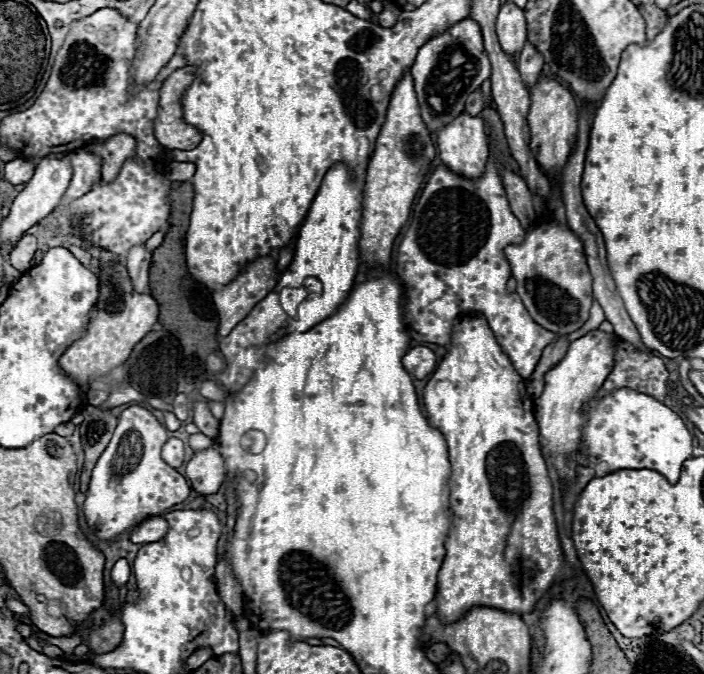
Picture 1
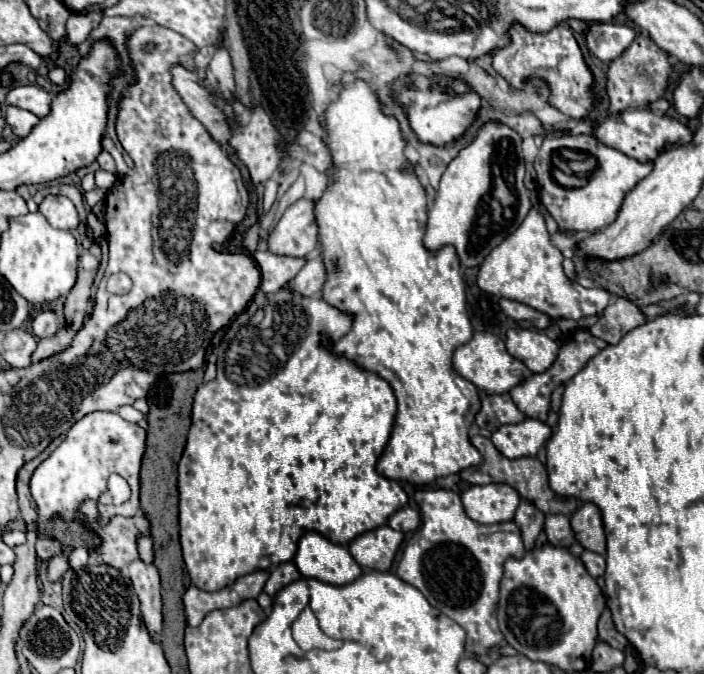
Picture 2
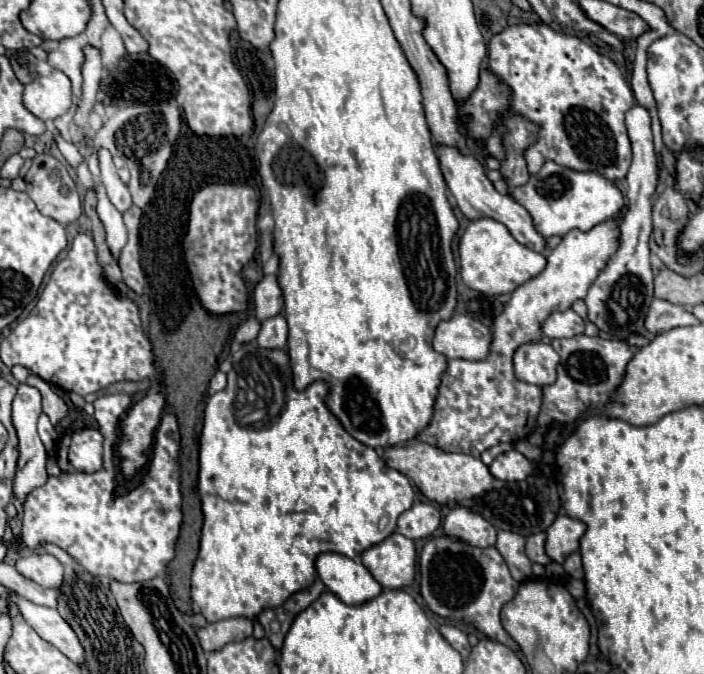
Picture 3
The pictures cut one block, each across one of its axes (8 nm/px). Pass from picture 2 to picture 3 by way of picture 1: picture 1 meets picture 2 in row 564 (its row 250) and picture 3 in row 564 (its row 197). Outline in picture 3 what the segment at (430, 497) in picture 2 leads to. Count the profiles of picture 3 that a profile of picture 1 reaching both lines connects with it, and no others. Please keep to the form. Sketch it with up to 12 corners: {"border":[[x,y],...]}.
{"border":[[430,538],[420,592],[448,620],[512,650],[500,624],[516,594],[500,552]]}

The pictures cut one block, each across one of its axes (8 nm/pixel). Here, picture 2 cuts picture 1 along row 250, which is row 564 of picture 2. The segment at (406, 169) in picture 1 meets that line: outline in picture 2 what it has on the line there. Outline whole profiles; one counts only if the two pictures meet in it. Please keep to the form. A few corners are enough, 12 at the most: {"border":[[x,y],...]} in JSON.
{"border":[[384,524],[348,550],[362,568],[388,572],[403,540]]}

